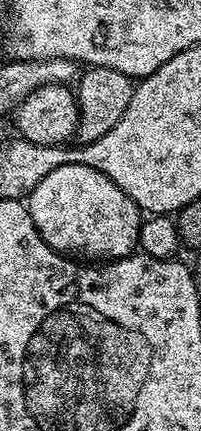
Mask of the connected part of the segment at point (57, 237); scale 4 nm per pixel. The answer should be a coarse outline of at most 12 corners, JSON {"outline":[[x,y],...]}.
{"outline":[[84,164],[50,171],[25,203],[62,256],[139,247],[141,209]]}

